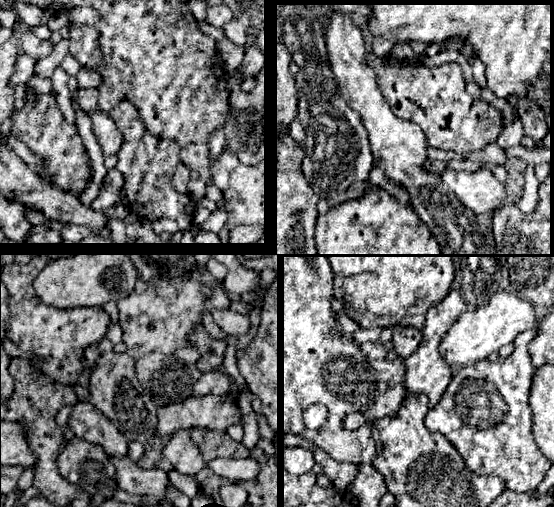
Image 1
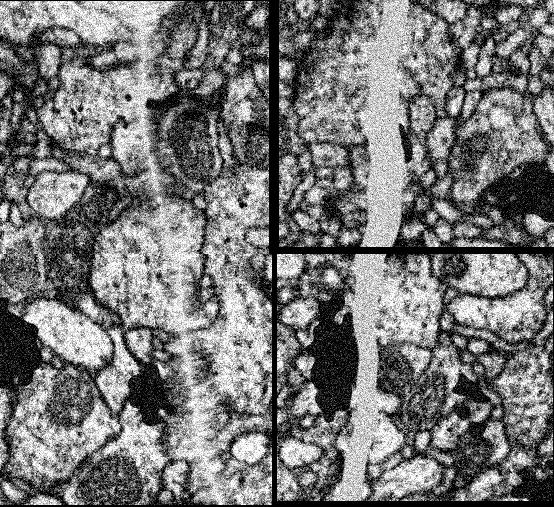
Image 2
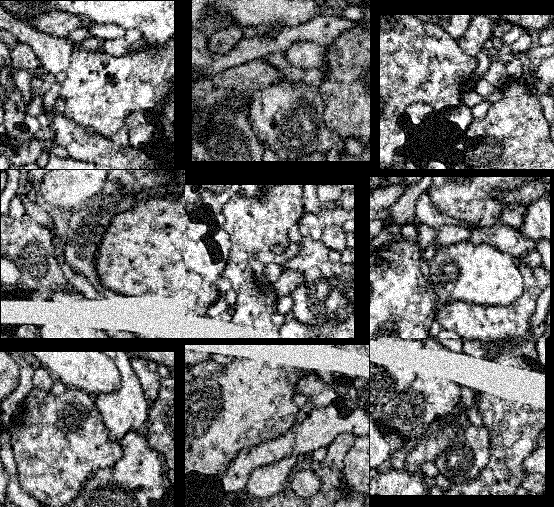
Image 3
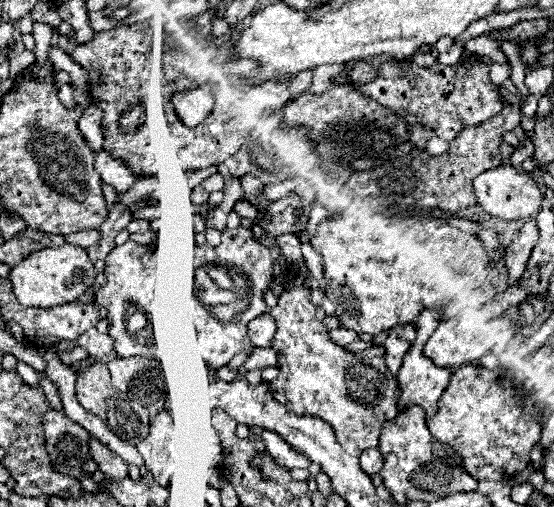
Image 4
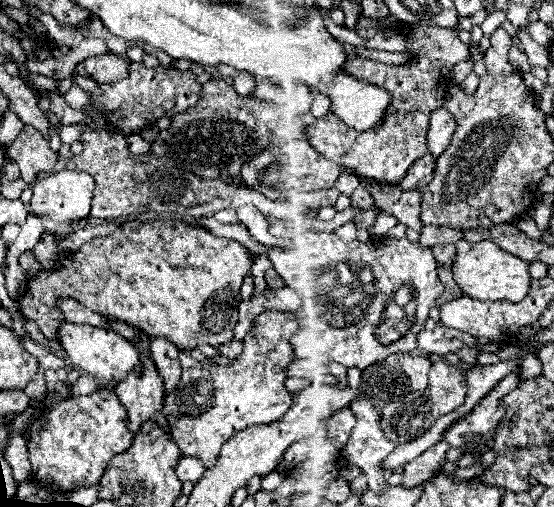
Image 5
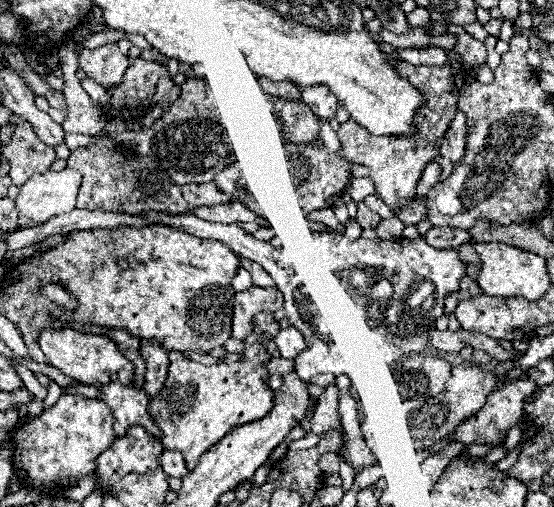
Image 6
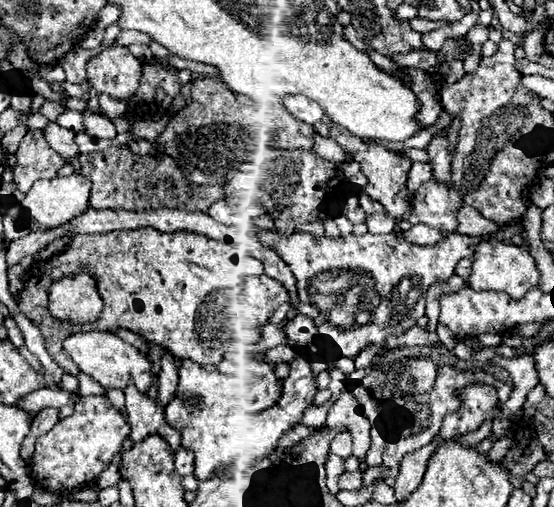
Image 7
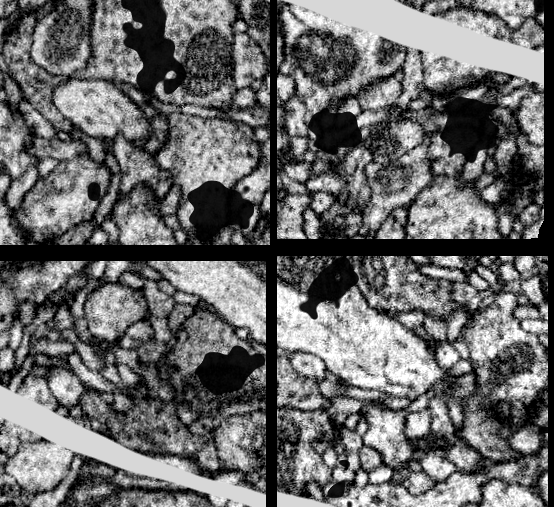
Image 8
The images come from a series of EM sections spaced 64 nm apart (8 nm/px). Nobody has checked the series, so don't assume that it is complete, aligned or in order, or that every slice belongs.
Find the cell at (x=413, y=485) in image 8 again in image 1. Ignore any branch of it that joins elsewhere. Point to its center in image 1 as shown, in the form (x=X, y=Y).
(x=71, y=233)

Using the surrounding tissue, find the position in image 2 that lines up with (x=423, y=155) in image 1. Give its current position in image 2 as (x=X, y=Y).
(x=106, y=156)

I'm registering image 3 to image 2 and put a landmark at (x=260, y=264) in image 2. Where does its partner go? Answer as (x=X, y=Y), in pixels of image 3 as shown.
(x=273, y=277)

